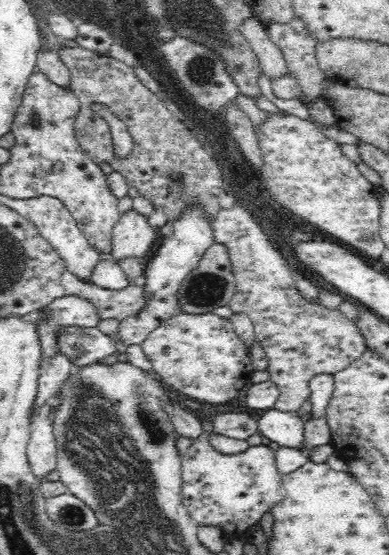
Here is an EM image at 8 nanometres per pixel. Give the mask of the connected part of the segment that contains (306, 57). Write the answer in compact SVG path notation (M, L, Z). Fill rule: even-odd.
M293 18L291 22L285 24L267 23L264 26L264 31L267 33L268 39L273 42L273 45L277 45L281 50L286 60L287 73L296 80L305 96L308 96L309 99L320 97L323 92L330 89L332 83L320 69L317 59L315 59L315 48L321 40L311 38L310 32L308 32L302 20Z

